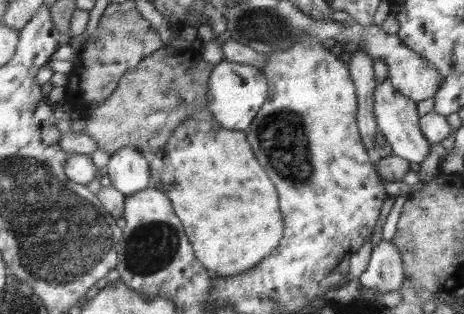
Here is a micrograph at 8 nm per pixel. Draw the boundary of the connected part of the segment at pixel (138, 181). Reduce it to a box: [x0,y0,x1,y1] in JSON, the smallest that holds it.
[104,146,150,195]

